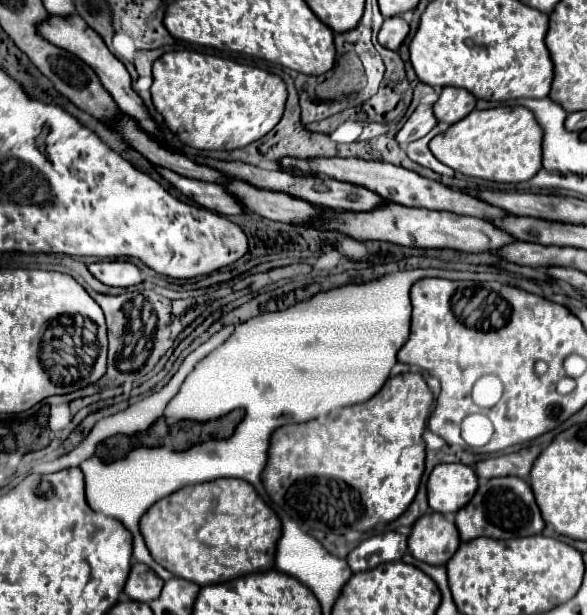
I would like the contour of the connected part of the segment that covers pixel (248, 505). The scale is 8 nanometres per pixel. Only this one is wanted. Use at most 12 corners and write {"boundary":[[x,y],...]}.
{"boundary":[[251,484],[177,490],[139,528],[199,586],[273,568],[277,514]]}

